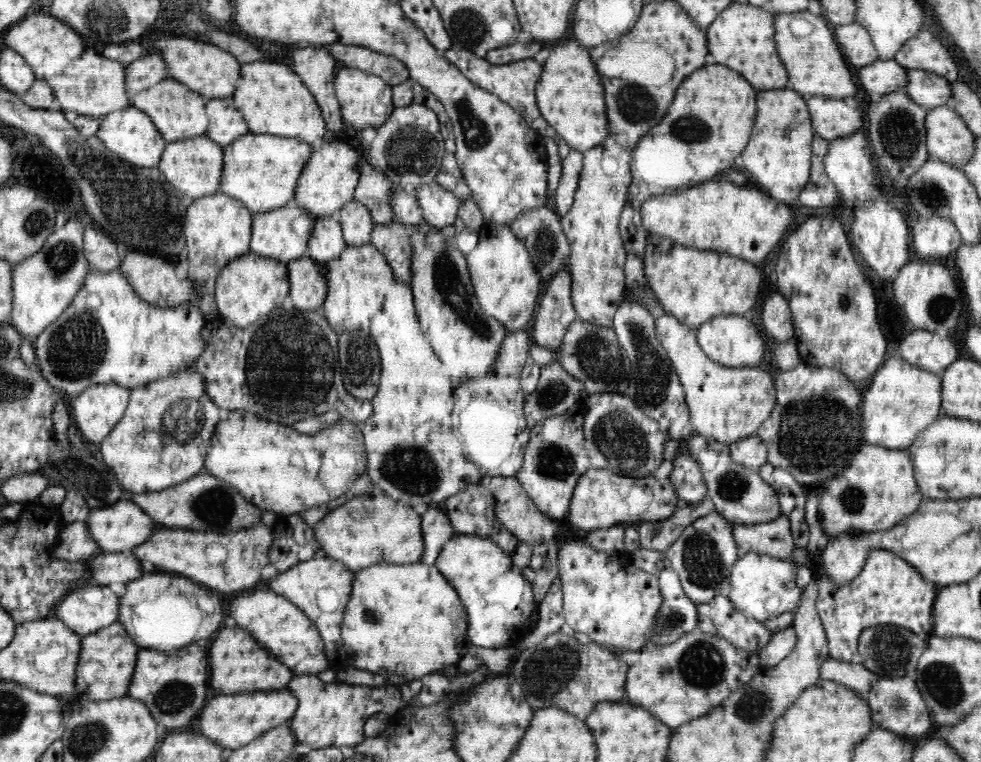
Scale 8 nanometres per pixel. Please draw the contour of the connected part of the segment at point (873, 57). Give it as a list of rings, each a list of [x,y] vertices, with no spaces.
[[[861,24],[837,25],[833,35],[848,65],[862,68],[879,59],[871,36]]]

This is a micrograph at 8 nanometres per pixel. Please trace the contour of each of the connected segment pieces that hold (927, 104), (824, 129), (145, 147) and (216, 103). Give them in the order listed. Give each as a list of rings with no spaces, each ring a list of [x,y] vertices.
[[[907,69],[904,92],[910,100],[927,109],[950,105],[952,100],[950,84],[943,76],[920,69]]]
[[[812,96],[806,100],[813,132],[827,141],[839,139],[862,128],[864,113],[854,102]]]
[[[126,107],[125,109],[109,112],[99,121],[98,132],[95,134],[102,144],[124,162],[138,168],[156,168],[160,164],[160,156],[164,152],[163,137],[149,116],[139,108]]]
[[[233,97],[224,100],[209,100],[210,102],[206,105],[209,125],[205,135],[210,140],[224,146],[249,132],[246,121],[237,109]]]

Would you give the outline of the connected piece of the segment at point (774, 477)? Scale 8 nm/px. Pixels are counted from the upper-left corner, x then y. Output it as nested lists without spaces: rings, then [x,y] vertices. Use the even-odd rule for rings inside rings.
[[[764,462],[760,476],[774,489],[780,503],[782,516],[788,518],[796,547],[806,549],[808,523],[806,523],[805,500],[808,488],[801,485],[787,470]]]

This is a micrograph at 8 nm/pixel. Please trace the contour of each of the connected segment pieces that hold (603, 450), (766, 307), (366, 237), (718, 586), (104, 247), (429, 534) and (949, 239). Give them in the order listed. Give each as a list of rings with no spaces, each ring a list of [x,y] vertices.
[[[594,393],[587,396],[585,403],[584,448],[590,466],[629,478],[644,478],[660,468],[668,436],[660,431],[656,420],[646,416],[627,394]]]
[[[777,290],[766,298],[762,306],[762,328],[770,338],[788,342],[795,338],[792,314],[787,299]]]
[[[348,201],[336,216],[340,221],[347,245],[359,247],[370,243],[370,235],[373,233],[375,221],[361,202]]]
[[[715,510],[692,521],[692,524],[683,530],[678,540],[664,551],[671,562],[671,568],[680,577],[683,591],[699,606],[699,612],[703,616],[708,615],[708,602],[713,600],[714,596],[729,592],[732,565],[741,554],[735,544],[731,528],[732,523]]]
[[[94,228],[84,230],[83,247],[89,267],[94,271],[110,272],[118,269],[125,252],[105,232]]]
[[[443,502],[433,503],[421,515],[421,531],[423,536],[423,553],[421,562],[433,566],[436,564],[441,548],[452,537],[456,536],[453,526],[443,508]]]
[[[932,215],[912,222],[912,248],[918,258],[940,261],[961,244],[961,234],[947,218]]]

